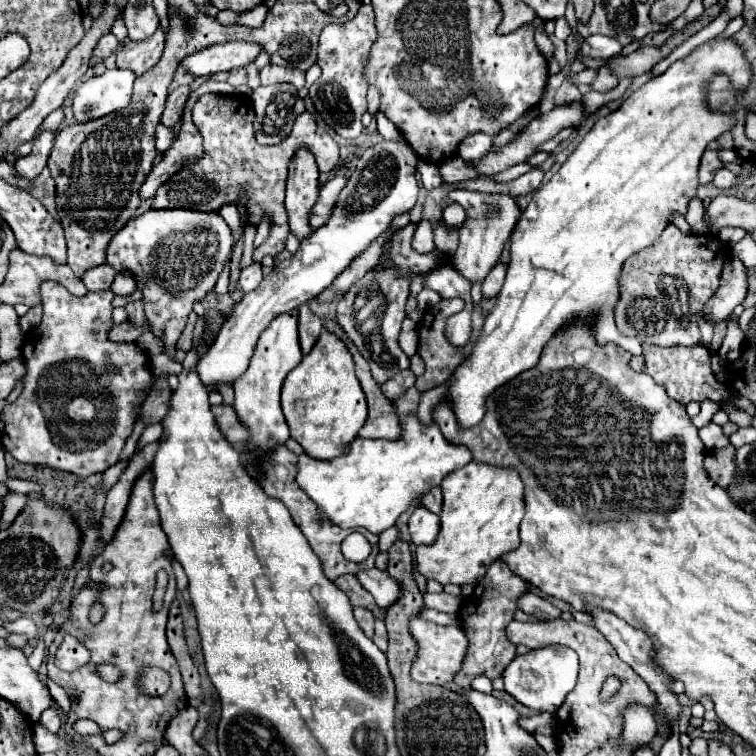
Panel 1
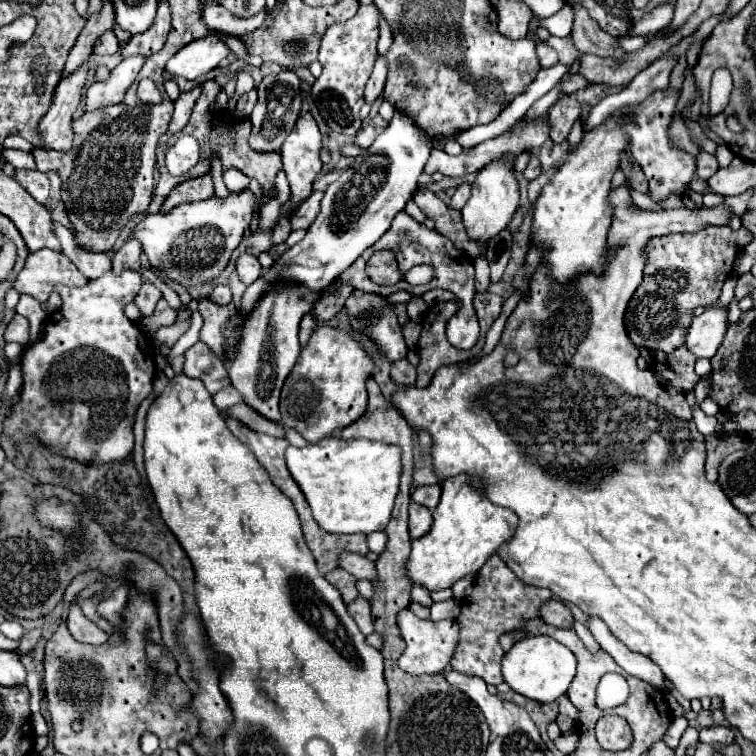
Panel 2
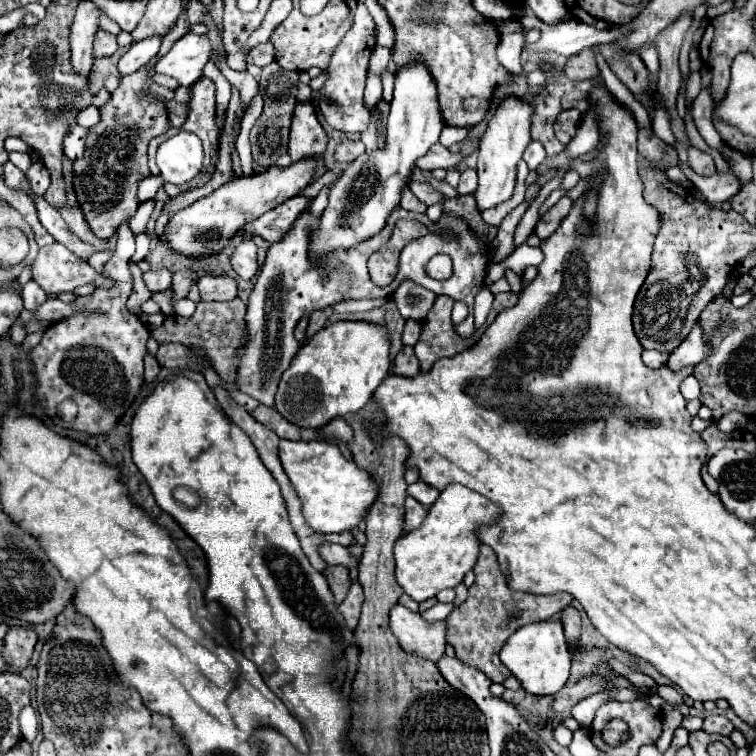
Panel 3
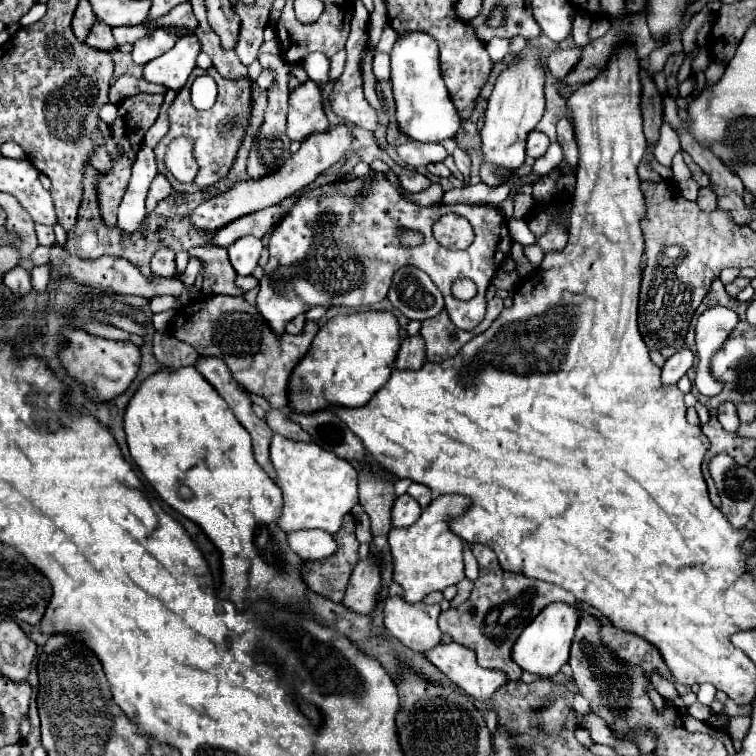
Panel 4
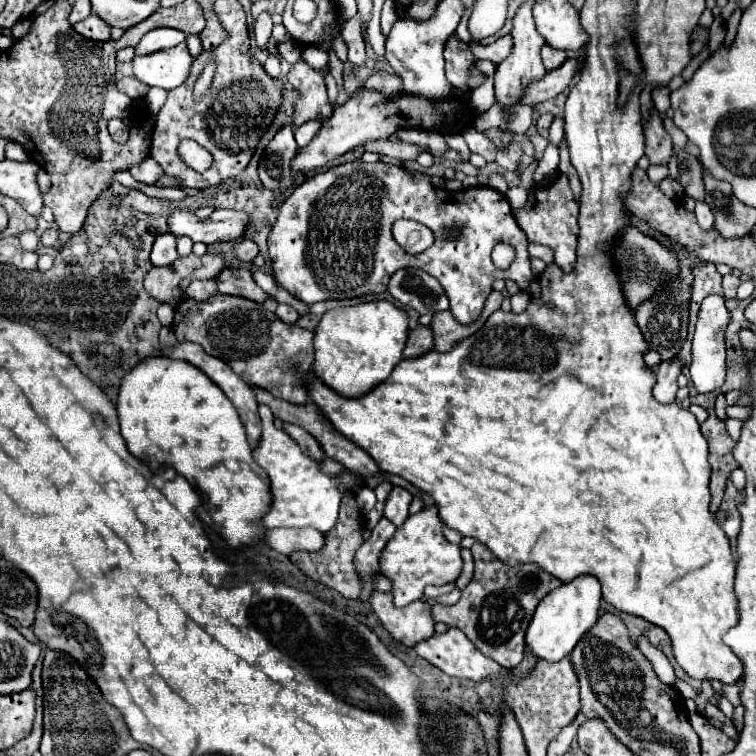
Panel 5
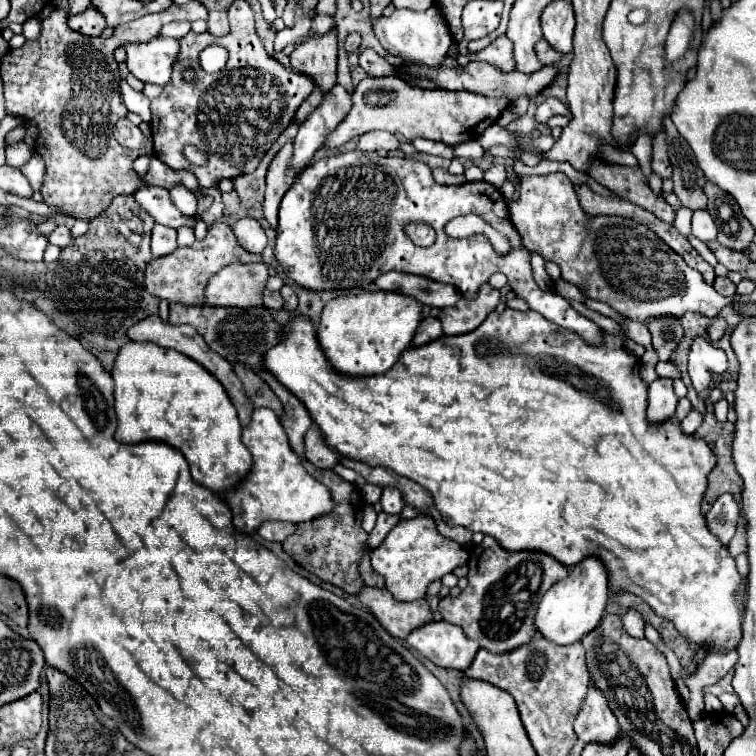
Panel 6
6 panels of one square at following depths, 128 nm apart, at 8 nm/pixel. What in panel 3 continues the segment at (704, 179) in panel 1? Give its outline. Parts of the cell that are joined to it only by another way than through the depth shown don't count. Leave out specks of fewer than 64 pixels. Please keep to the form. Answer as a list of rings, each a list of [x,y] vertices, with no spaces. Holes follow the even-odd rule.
[[[690,148],[688,150],[688,162],[692,166],[692,170],[700,176],[712,176],[716,174],[716,166],[714,166],[714,160],[710,154],[698,150],[698,148]]]

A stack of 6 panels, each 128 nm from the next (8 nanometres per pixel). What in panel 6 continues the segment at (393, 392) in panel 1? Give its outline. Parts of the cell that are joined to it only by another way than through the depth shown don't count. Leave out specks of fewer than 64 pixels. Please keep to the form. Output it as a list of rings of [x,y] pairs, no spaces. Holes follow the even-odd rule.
[[[426,318],[420,322],[418,330],[416,330],[416,336],[414,336],[414,346],[422,346],[422,344],[428,344],[436,338],[444,336],[442,328],[440,328],[440,320],[438,318]]]

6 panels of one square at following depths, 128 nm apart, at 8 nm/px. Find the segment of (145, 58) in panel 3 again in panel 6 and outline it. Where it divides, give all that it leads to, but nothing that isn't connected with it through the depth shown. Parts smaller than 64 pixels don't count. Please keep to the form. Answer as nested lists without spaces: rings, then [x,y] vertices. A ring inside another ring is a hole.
[[[170,22],[170,24],[166,24],[160,30],[162,36],[170,36],[170,38],[176,38],[176,40],[180,40],[182,36],[186,36],[188,32],[190,32],[190,24],[188,22]]]

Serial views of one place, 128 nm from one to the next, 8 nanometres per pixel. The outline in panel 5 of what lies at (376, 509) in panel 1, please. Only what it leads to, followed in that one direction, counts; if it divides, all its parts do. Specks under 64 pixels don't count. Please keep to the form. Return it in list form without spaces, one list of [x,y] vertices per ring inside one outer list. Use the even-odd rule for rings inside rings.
[[[260,406],[260,420],[262,420],[262,438],[258,446],[252,450],[252,456],[270,476],[270,494],[272,494],[270,510],[262,516],[260,524],[264,528],[292,526],[292,528],[316,528],[320,532],[328,532],[336,524],[342,494],[352,490],[352,478],[350,476],[334,478],[320,472],[318,462],[304,456],[300,446],[286,432],[274,426],[274,416],[268,410],[268,406]]]

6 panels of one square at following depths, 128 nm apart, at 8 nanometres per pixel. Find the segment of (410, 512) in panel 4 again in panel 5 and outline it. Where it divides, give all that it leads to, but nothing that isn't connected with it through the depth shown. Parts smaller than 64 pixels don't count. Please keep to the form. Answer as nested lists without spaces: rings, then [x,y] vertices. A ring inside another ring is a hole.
[[[394,486],[384,502],[384,516],[396,526],[404,524],[404,520],[408,518],[410,502],[412,502],[412,494],[400,486]]]

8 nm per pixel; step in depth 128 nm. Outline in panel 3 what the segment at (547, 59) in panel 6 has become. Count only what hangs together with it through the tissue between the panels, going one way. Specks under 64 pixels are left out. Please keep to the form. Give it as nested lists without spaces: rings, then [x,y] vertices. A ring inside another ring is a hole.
[[[590,48],[582,50],[580,54],[574,54],[566,60],[564,64],[564,74],[570,78],[570,80],[586,80],[586,78],[596,78],[600,72],[598,72],[598,64],[596,64],[596,58],[592,54]]]

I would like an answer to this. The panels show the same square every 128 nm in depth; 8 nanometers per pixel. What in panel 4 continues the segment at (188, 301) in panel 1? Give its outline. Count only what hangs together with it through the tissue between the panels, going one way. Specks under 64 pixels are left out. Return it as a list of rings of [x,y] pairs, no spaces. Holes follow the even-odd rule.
[[[338,124],[326,132],[314,132],[312,136],[308,136],[302,146],[298,148],[296,154],[292,154],[292,158],[288,162],[282,164],[282,168],[274,174],[268,174],[260,180],[248,180],[248,182],[238,182],[234,184],[228,192],[218,194],[206,202],[202,202],[196,210],[192,210],[190,218],[194,222],[194,226],[198,226],[204,232],[214,232],[216,228],[244,216],[256,210],[262,210],[266,206],[274,206],[280,200],[284,200],[286,196],[292,196],[294,192],[306,188],[308,184],[312,184],[316,180],[316,176],[320,172],[324,172],[326,168],[334,166],[348,150],[350,150],[350,142],[354,140],[354,134],[350,130],[348,124]]]

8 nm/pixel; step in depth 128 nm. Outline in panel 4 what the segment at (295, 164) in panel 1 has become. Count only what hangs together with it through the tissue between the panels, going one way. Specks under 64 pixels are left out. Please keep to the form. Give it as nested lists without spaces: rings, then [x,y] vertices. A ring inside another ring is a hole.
[[[312,80],[302,82],[290,92],[288,100],[288,136],[290,140],[302,142],[312,132],[324,132],[328,118],[322,106],[320,86]]]

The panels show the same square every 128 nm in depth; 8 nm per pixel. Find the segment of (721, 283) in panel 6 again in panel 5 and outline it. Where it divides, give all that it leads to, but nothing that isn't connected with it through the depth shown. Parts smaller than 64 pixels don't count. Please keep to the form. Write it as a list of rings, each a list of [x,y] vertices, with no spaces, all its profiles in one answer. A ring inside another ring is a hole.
[[[728,274],[722,278],[722,290],[724,290],[724,296],[726,298],[736,298],[736,288],[740,284],[740,278],[734,276],[734,274]]]

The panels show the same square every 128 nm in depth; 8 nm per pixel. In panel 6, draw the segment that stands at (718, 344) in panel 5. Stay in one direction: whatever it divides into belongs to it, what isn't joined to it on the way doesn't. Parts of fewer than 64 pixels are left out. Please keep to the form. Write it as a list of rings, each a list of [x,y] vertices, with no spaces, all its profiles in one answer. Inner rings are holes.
[[[566,174],[522,176],[520,196],[510,206],[510,218],[522,234],[524,248],[556,262],[566,282],[576,284],[588,298],[606,302],[632,320],[644,322],[650,316],[682,318],[686,312],[700,312],[712,318],[732,300],[740,300],[736,296],[720,296],[704,282],[700,272],[680,260],[644,224],[622,216],[592,216],[584,212]],[[703,337],[694,339],[690,358],[688,358],[688,374],[692,378],[692,386],[700,392],[706,390],[716,374],[722,374],[728,368],[728,360],[724,350],[712,346]]]

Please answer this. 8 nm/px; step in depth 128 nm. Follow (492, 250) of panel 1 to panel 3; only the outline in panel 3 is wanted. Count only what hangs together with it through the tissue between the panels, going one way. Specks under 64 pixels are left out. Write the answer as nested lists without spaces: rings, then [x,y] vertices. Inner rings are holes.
[[[506,96],[498,102],[492,118],[488,120],[488,128],[480,140],[480,156],[478,156],[478,188],[476,188],[476,206],[478,210],[492,208],[504,200],[508,200],[514,192],[516,184],[516,166],[522,160],[526,146],[530,144],[530,128],[532,128],[532,104],[520,100],[516,96]]]

